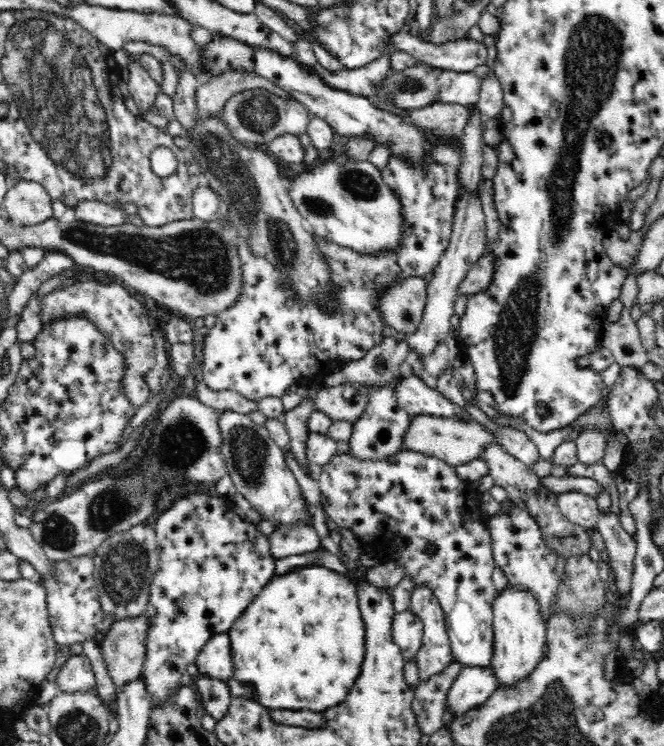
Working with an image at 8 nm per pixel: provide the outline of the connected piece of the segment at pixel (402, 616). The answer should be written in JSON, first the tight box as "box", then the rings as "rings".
{"box":[393,608,422,661],"rings":[[[407,608],[396,613],[393,620],[393,639],[402,648],[406,661],[416,659],[422,645],[422,621]]]}

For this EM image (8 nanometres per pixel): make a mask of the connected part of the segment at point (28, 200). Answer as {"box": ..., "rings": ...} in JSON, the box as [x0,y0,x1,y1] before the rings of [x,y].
{"box":[1,180,52,226],"rings":[[[20,180],[9,186],[1,211],[18,223],[34,226],[52,218],[52,200],[38,182]]]}

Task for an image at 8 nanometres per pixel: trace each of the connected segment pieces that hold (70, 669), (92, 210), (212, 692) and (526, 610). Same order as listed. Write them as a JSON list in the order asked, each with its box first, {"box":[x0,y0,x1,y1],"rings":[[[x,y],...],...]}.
[{"box":[57,655,95,692],"rings":[[[86,655],[72,656],[57,675],[57,688],[64,692],[91,691],[95,686],[95,672]]]},{"box":[74,201,128,227],"rings":[[[80,201],[74,208],[75,218],[100,226],[115,227],[128,224],[126,208],[114,208],[114,205],[100,201]]]},{"box":[192,674,231,721],"rings":[[[198,674],[192,680],[196,683],[196,690],[200,694],[203,712],[211,715],[216,721],[221,719],[231,703],[227,681],[207,674]]]},{"box":[487,587,547,690],"rings":[[[506,587],[493,602],[493,650],[487,668],[494,673],[497,688],[514,690],[528,681],[545,654],[547,621],[540,615],[538,601],[528,592]]]}]

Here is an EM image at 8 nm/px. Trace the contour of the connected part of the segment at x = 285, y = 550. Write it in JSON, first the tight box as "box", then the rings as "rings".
{"box":[269,526,320,560],"rings":[[[313,526],[275,530],[269,536],[270,555],[275,560],[286,556],[304,556],[320,548],[320,538]]]}

